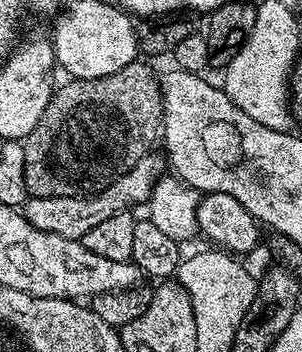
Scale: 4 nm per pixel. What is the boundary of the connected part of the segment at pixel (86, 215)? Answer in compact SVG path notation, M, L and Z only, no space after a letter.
M158 152L146 153L133 167L119 177L112 185L106 185L99 193L93 193L90 197L33 197L28 196L21 212L34 228L43 232L52 232L53 235L64 236L65 239L80 240L97 223L104 219L110 219L112 215L126 213L132 207L150 202L153 187L159 178L164 176L165 161Z

